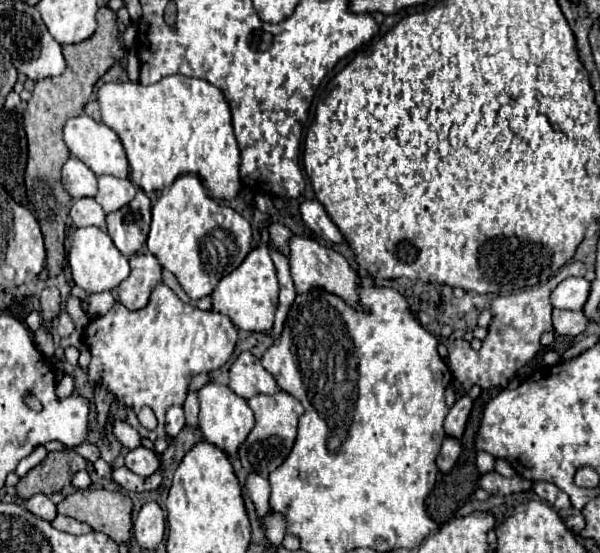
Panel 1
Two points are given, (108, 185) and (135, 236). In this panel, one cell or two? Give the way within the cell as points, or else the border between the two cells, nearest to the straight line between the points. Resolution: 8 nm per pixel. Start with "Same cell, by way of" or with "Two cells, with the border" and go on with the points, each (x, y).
Two cells, with the border (107, 214), (129, 204), (136, 196), (138, 189)

